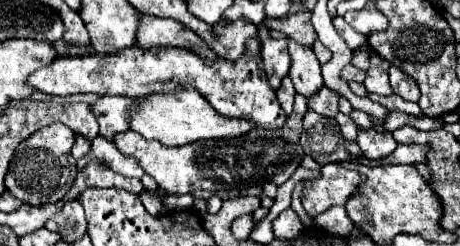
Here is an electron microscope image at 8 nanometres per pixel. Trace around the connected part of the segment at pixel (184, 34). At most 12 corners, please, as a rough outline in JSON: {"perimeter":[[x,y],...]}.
{"perimeter":[[141,16],[137,44],[181,46],[209,60],[217,54],[173,18]]}

